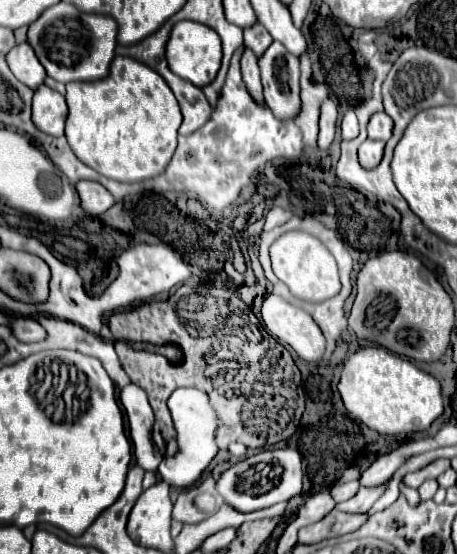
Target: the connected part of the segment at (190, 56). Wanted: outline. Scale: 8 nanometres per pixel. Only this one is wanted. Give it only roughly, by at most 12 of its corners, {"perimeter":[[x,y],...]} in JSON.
{"perimeter":[[178,22],[166,46],[176,76],[202,88],[220,70],[222,40]]}

